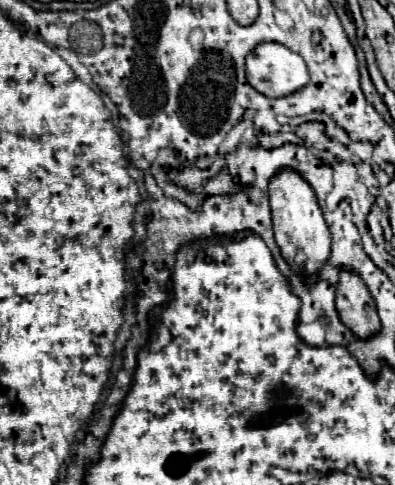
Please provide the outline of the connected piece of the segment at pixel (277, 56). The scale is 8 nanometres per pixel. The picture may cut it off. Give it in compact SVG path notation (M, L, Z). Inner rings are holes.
M262 42L254 48L254 52L250 52L246 56L246 78L252 88L256 88L260 94L264 94L268 98L288 96L288 94L300 90L310 80L304 58L278 42Z

